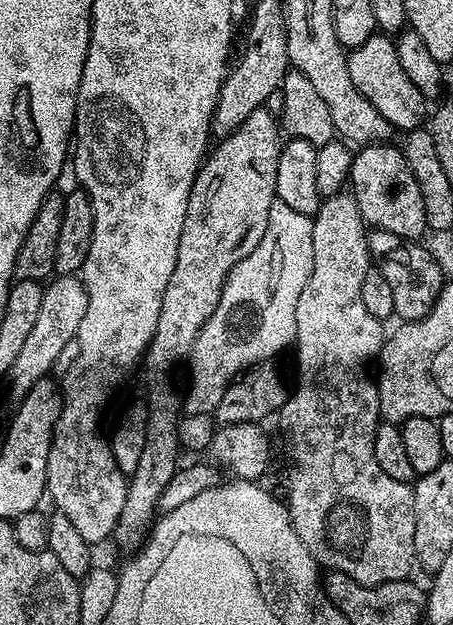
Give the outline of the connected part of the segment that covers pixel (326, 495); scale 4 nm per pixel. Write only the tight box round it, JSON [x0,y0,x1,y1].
[282,191,416,585]

